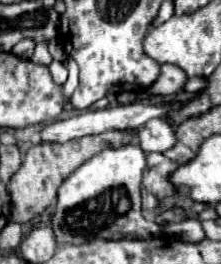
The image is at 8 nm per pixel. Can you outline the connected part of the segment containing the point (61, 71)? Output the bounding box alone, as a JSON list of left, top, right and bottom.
[49,61,67,85]

